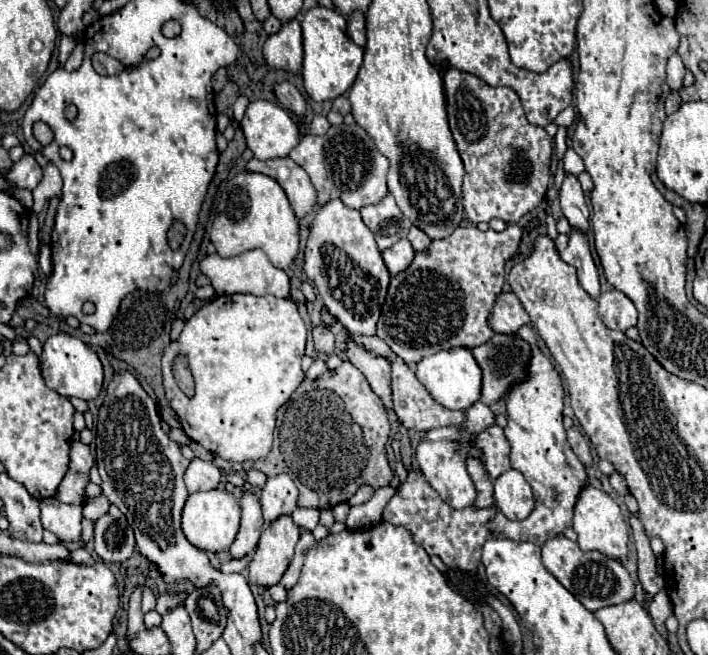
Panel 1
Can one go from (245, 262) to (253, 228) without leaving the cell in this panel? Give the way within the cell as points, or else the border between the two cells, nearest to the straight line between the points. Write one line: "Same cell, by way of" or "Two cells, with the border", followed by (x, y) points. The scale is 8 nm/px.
Two cells, with the border (216, 253), (222, 257), (235, 257), (250, 249), (262, 249), (272, 262), (272, 265), (288, 271)

